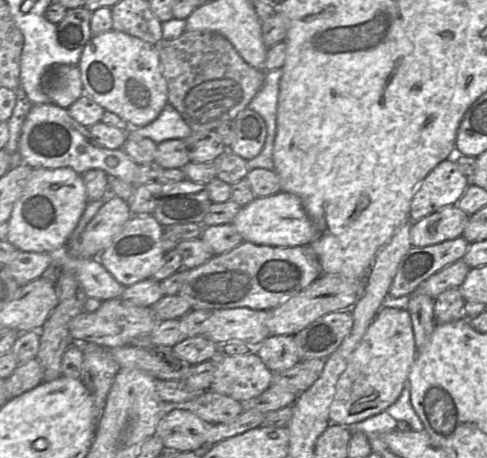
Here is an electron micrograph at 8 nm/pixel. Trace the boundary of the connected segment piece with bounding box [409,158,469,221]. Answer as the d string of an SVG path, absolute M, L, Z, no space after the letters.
M453 158L440 162L415 190L410 220L418 221L447 206L457 205L469 185Z

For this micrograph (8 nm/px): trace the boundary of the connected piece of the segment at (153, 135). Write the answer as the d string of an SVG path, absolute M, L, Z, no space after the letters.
M168 103L153 122L141 127L132 127L127 133L127 138L149 138L160 143L169 139L186 139L191 134L190 126L180 113Z

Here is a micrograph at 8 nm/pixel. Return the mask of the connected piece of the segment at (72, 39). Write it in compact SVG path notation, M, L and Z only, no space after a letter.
M86 7L67 9L64 18L57 24L60 44L68 49L84 47L91 39L92 11Z

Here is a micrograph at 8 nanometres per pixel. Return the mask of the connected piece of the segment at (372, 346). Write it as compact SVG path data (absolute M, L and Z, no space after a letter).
M403 305L382 306L337 381L329 409L330 423L349 426L385 411L399 398L416 355L409 312Z

